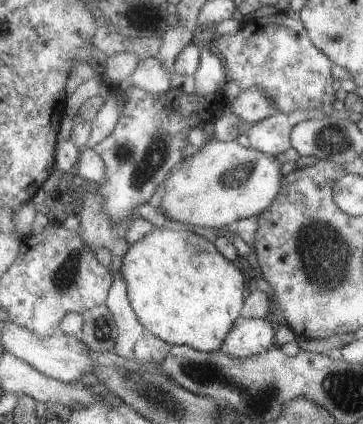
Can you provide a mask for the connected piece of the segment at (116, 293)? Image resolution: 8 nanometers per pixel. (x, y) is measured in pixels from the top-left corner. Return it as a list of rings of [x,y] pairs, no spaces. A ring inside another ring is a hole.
[[[121,271],[115,274],[107,305],[113,312],[119,328],[115,352],[124,358],[140,360],[140,362],[162,363],[166,360],[169,345],[165,340],[152,334],[132,308],[126,282]]]

